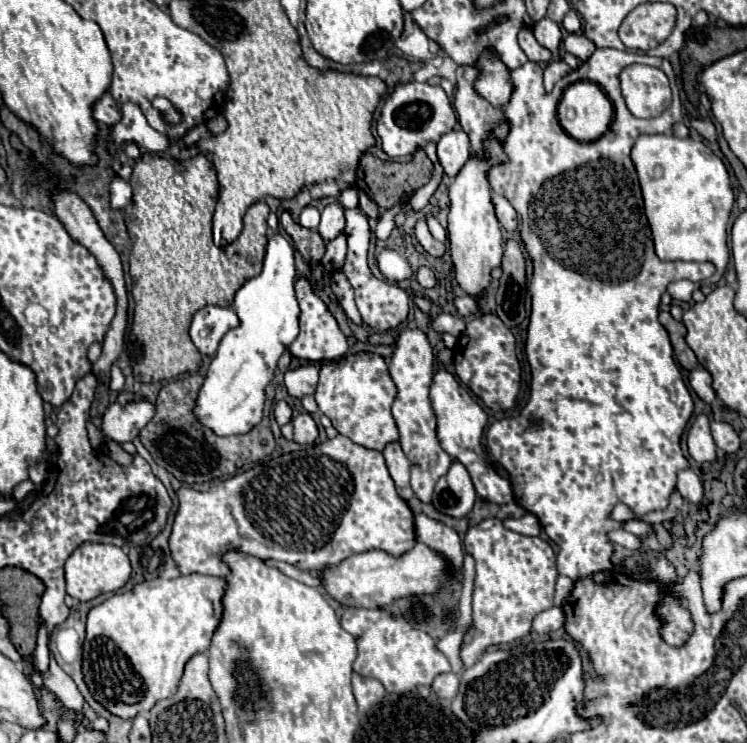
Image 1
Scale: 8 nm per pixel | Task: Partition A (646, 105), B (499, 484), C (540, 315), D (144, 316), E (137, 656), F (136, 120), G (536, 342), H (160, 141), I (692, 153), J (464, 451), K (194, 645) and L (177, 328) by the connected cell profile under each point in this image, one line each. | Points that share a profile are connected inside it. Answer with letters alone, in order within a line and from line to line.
A
B J
C G
D L
E K
F H
I

